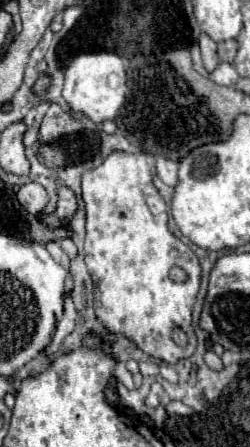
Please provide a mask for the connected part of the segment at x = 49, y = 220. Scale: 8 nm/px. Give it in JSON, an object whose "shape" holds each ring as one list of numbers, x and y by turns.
{"shape":[[62,187,60,189,60,199,58,199,58,209,56,209,56,213,52,213,52,215,40,215,40,219,46,223,46,225,50,225,50,227,60,227,62,223,66,223,66,219,70,219,72,215,74,215,74,211,76,211,76,197,74,197,74,193,70,191,70,189,66,189,66,187]]}

